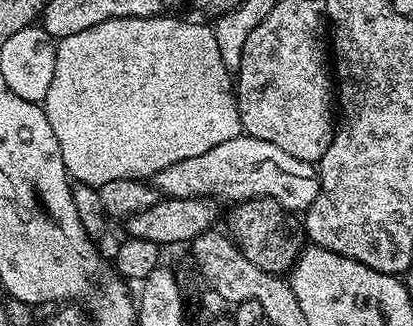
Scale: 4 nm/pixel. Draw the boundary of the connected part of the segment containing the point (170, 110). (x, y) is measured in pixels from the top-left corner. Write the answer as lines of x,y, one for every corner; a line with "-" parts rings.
181,18
154,19
116,19
104,21
91,26
79,34
71,34
56,41
55,70
50,85
43,93
43,107
47,114
47,122
51,122
51,130
55,132
55,142
59,142
59,154
63,154
63,166
69,171
70,181
86,184
90,190
96,190
105,182
116,179
133,179
144,181
152,178
156,172
171,166
175,162
183,162
185,158
195,158
197,154
207,154
211,146
219,146
219,142
231,142
231,138
242,135
241,119
237,114
237,98
235,84
231,72
219,54
214,29
207,26
190,26

